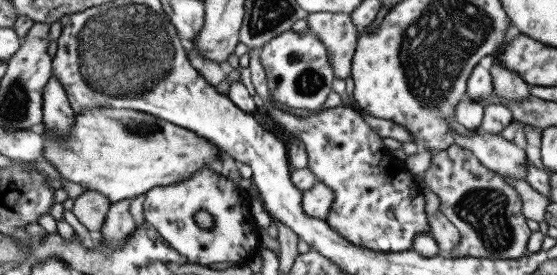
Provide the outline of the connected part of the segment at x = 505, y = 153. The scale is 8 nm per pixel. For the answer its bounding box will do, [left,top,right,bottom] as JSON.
[455,131,527,180]

